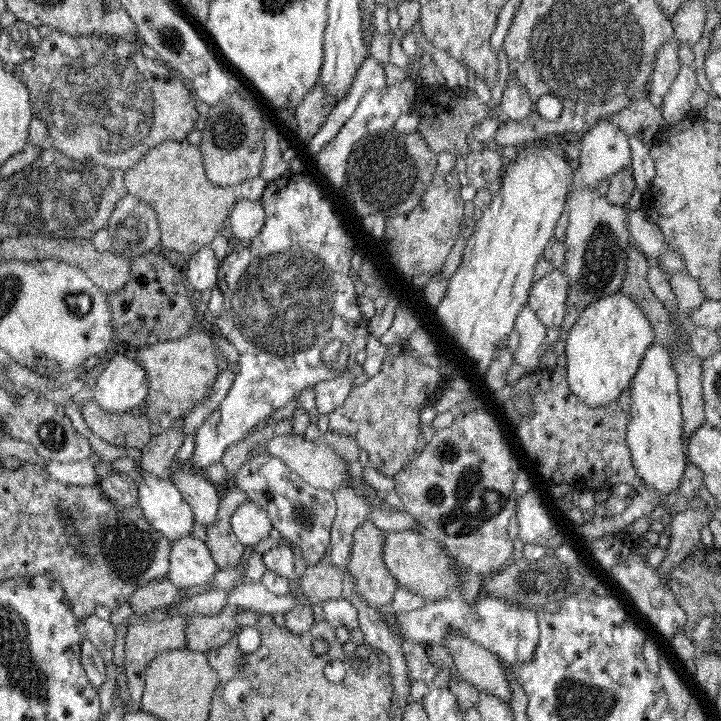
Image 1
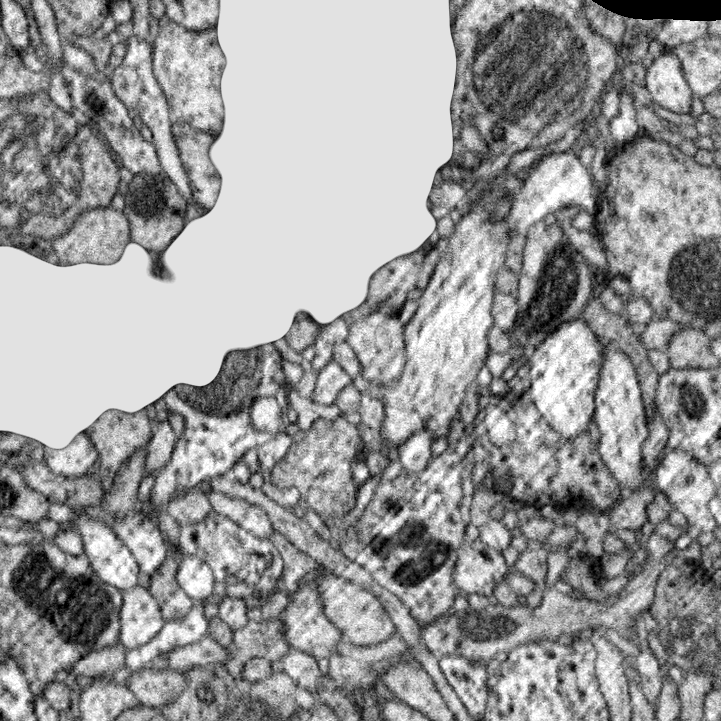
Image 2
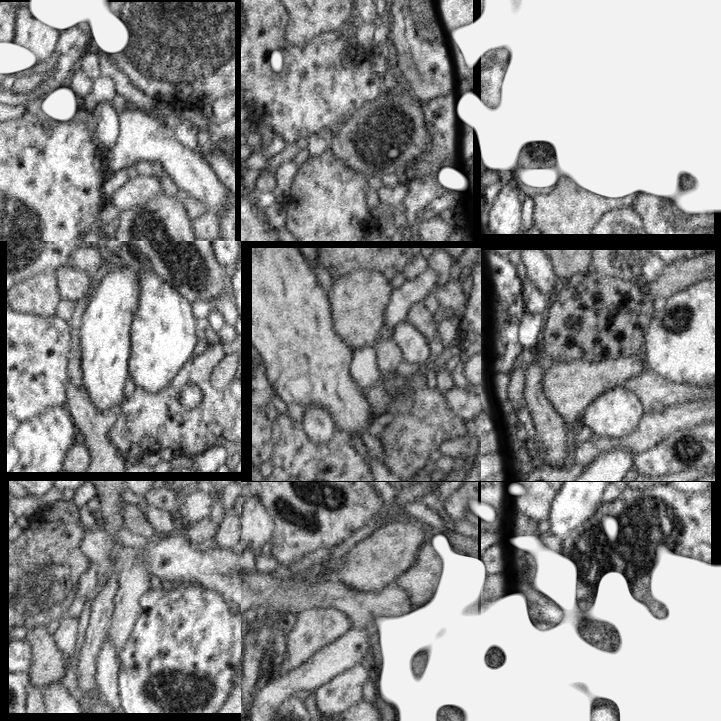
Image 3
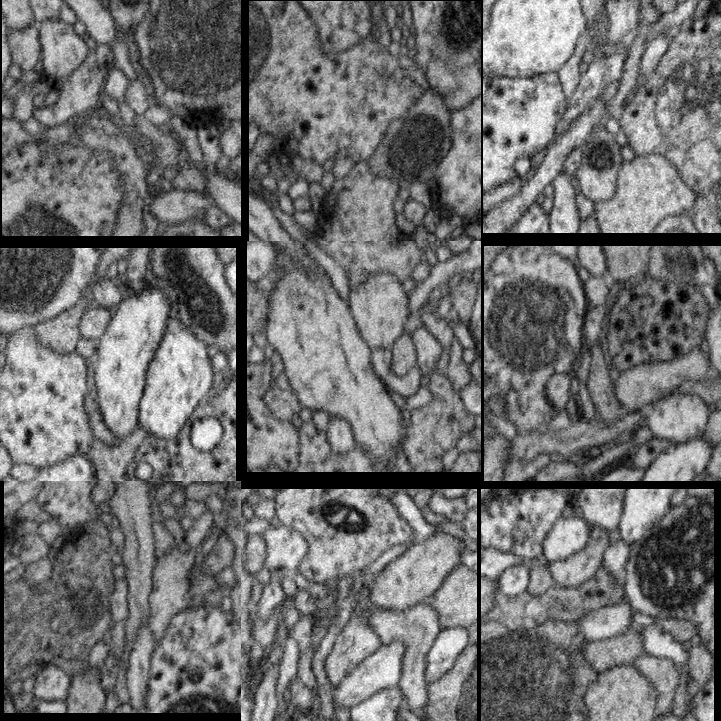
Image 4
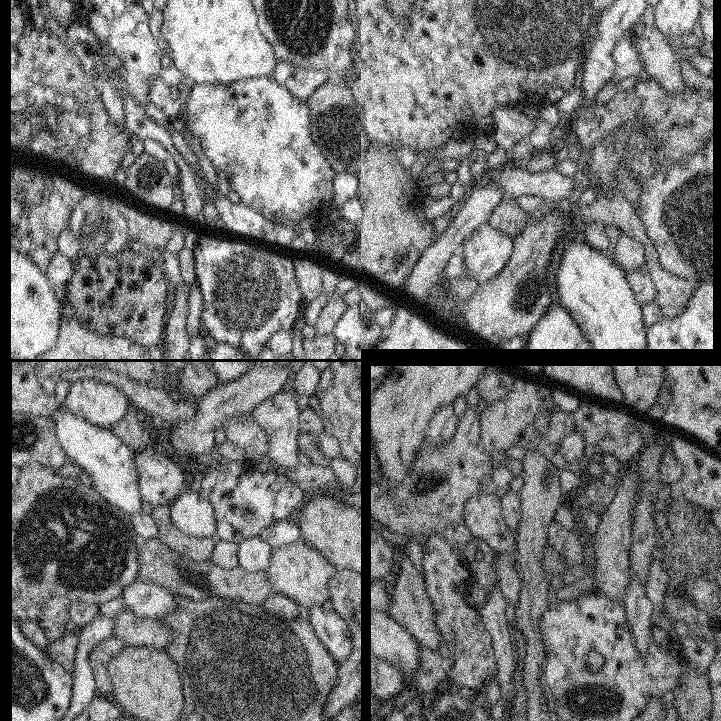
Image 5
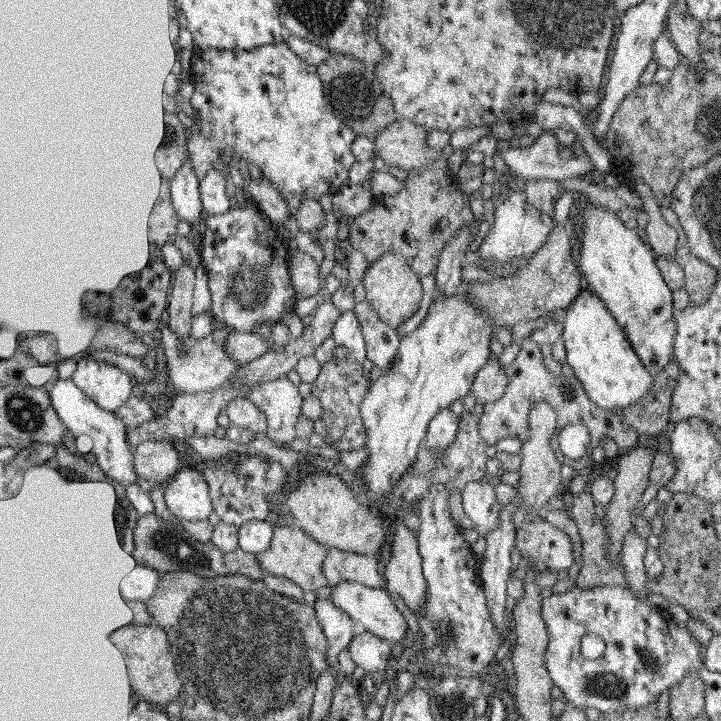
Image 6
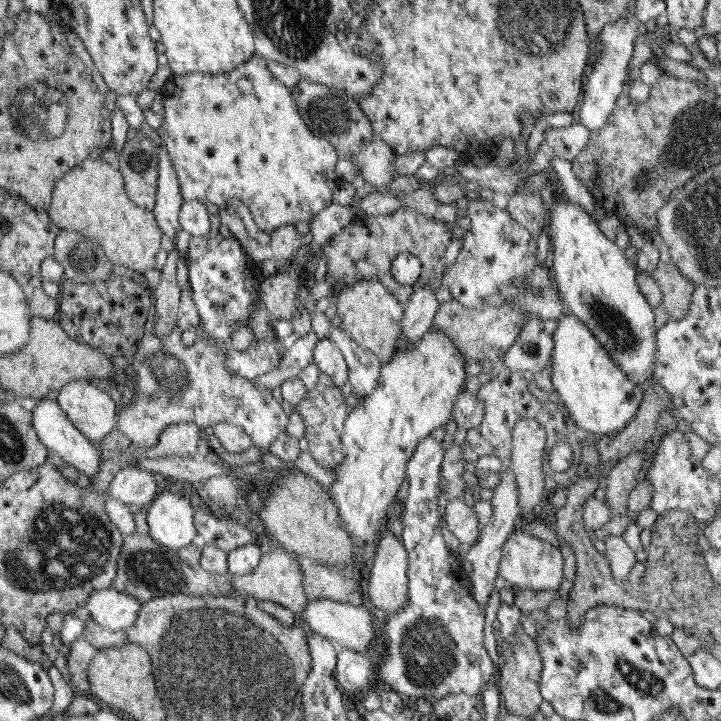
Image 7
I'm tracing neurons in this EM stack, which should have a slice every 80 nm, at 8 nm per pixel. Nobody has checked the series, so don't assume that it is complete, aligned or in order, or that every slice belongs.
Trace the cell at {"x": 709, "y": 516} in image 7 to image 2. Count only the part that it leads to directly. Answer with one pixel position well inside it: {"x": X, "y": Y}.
{"x": 688, "y": 484}

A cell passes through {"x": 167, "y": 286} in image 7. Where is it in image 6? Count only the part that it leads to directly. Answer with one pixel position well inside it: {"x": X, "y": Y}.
{"x": 180, "y": 312}

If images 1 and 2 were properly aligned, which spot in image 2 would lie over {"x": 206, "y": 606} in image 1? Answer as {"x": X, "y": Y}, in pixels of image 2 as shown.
{"x": 162, "y": 663}

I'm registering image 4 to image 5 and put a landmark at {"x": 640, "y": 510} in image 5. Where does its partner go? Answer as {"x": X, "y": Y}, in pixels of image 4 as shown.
{"x": 138, "y": 531}

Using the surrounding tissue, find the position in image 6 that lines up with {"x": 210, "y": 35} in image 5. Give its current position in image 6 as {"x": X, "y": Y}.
{"x": 227, "y": 2}

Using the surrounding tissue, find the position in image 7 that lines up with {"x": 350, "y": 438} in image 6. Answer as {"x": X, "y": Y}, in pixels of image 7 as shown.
{"x": 334, "y": 460}

